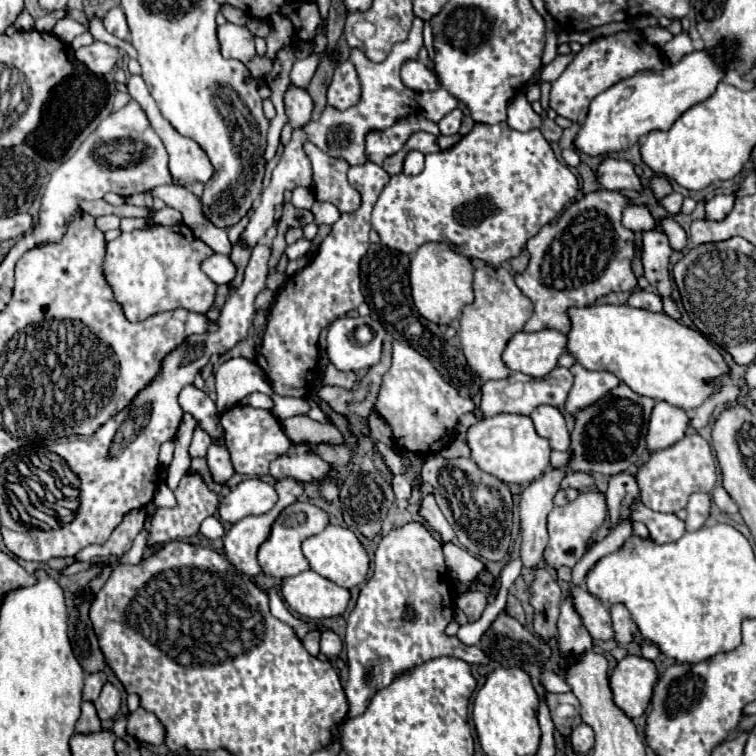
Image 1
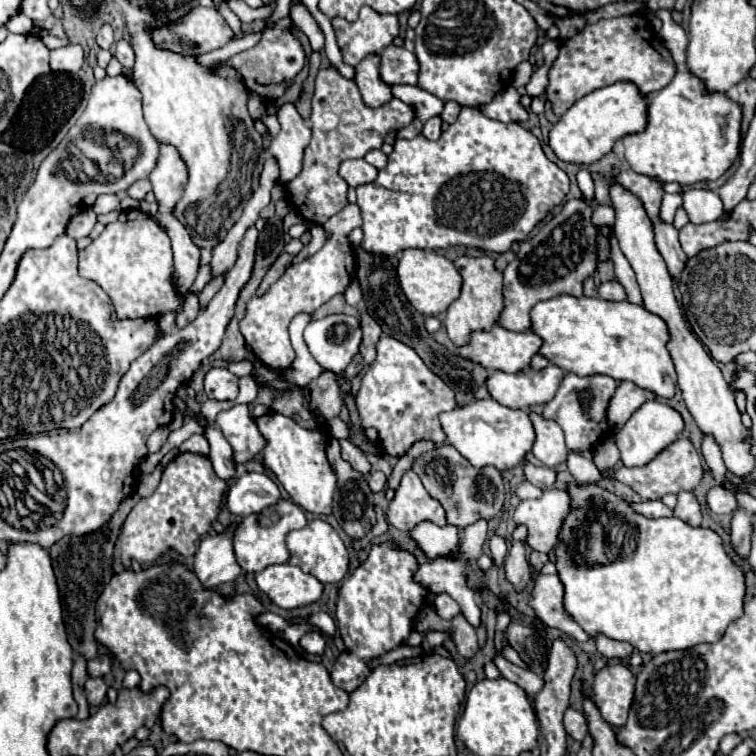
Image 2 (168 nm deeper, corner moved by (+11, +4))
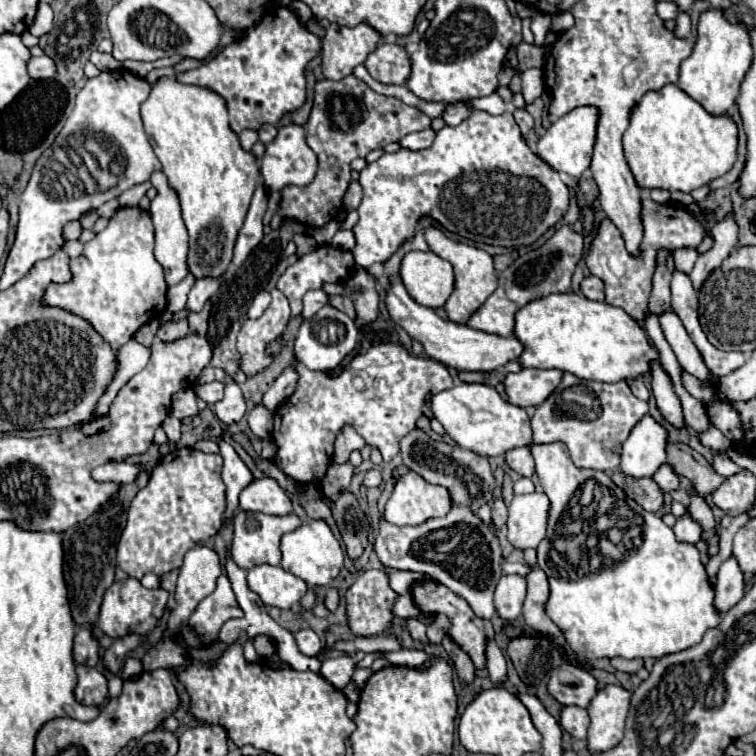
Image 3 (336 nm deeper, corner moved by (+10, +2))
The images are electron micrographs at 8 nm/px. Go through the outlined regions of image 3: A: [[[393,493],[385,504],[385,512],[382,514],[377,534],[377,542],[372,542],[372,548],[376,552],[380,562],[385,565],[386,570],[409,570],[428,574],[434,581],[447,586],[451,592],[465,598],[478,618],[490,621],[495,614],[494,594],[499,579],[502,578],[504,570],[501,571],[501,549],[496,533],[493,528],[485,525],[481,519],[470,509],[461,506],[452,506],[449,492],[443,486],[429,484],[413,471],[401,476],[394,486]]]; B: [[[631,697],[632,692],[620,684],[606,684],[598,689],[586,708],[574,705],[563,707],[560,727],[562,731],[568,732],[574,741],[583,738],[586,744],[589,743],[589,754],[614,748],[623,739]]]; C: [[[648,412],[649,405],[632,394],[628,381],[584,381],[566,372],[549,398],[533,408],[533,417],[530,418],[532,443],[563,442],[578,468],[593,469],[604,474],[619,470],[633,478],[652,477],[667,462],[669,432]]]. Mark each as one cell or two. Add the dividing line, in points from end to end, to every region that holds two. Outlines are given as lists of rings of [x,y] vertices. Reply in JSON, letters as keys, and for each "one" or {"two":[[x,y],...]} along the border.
{"A":{"two":[[452,506],[442,517],[431,517],[416,525],[396,525],[382,519]]},"B":{"two":[[586,708],[589,718],[586,741]]},"C":{"two":[[647,413],[632,427],[628,436],[622,442],[619,454],[619,469]]}}

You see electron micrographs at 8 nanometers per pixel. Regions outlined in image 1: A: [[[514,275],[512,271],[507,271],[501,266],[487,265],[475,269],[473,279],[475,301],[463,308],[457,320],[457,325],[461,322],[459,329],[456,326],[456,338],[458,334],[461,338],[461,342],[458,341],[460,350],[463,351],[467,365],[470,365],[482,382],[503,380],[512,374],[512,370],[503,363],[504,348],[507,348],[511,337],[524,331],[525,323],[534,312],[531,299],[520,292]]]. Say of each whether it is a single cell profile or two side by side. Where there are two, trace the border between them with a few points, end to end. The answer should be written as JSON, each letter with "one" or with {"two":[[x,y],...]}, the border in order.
{"A":"one"}

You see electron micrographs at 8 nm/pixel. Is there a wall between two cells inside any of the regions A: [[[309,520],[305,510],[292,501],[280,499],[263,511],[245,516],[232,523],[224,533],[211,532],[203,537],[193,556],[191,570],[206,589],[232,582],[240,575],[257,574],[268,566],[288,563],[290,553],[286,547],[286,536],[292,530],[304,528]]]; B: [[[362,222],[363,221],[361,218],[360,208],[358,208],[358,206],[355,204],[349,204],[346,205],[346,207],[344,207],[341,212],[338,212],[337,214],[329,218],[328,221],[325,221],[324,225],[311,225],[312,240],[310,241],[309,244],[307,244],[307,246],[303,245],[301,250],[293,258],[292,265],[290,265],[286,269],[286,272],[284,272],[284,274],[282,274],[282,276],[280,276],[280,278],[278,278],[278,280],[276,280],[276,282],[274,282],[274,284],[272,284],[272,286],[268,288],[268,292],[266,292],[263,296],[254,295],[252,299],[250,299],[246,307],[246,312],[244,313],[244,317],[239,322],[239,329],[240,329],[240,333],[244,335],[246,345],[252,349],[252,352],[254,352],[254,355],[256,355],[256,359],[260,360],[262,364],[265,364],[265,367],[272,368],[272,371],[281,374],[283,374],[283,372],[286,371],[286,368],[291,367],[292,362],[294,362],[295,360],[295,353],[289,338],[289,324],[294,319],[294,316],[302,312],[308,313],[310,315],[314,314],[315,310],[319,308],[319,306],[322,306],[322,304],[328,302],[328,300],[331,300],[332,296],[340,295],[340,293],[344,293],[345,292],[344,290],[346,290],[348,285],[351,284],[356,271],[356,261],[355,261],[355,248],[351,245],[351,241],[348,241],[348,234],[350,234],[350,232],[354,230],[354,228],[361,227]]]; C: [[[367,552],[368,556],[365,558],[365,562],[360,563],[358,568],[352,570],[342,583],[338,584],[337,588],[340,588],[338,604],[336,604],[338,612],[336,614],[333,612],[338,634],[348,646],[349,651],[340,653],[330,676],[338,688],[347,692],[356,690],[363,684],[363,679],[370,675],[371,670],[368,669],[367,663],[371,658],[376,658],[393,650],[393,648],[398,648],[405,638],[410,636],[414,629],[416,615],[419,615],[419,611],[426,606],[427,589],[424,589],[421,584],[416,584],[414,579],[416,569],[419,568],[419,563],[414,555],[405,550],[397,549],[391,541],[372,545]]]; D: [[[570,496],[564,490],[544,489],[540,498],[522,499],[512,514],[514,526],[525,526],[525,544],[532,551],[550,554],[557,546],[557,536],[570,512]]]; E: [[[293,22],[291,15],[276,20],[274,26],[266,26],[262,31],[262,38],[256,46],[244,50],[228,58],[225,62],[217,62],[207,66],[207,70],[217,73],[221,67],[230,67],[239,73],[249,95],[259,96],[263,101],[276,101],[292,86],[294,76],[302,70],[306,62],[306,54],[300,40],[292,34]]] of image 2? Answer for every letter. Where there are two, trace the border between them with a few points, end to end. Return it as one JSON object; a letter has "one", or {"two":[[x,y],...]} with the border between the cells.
{"A":{"two":[[237,523],[232,530],[231,545],[235,559],[243,572]]},"B":{"two":[[323,225],[323,228],[328,233],[324,243],[311,255],[293,263]]},"C":"one","D":"one","E":"one"}

